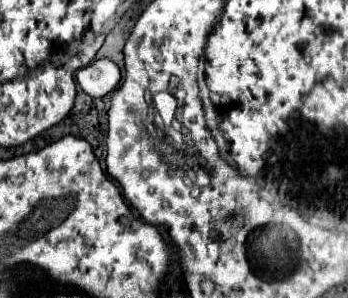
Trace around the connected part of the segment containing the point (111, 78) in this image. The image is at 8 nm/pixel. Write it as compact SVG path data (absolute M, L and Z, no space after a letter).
M98 59L76 73L78 85L92 97L108 95L120 81L120 67L112 59Z

